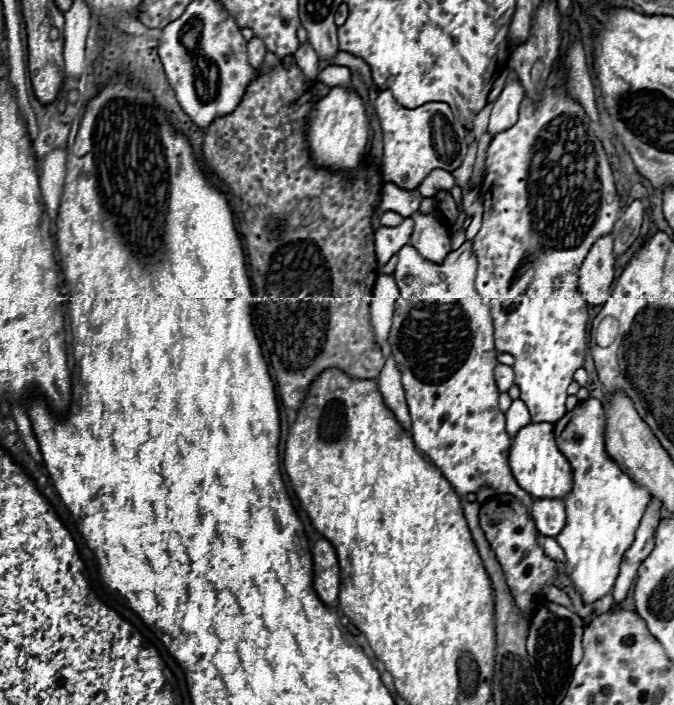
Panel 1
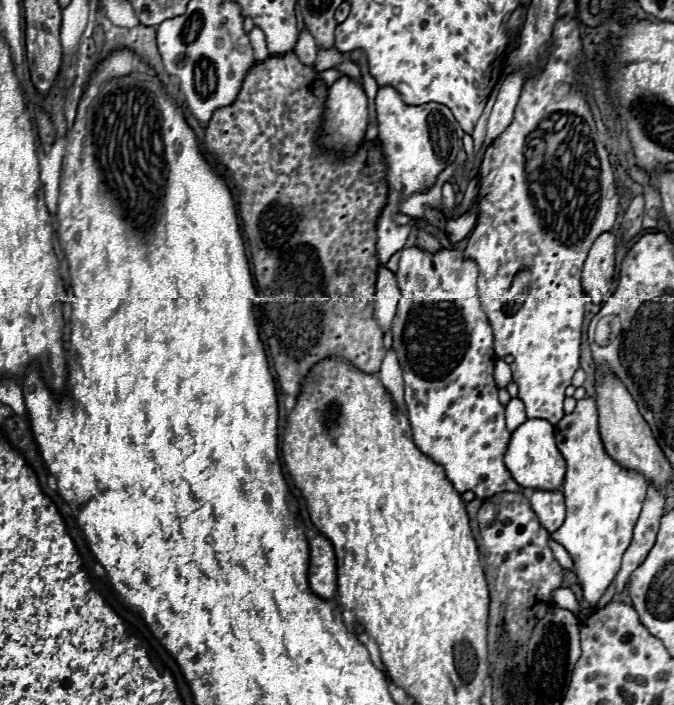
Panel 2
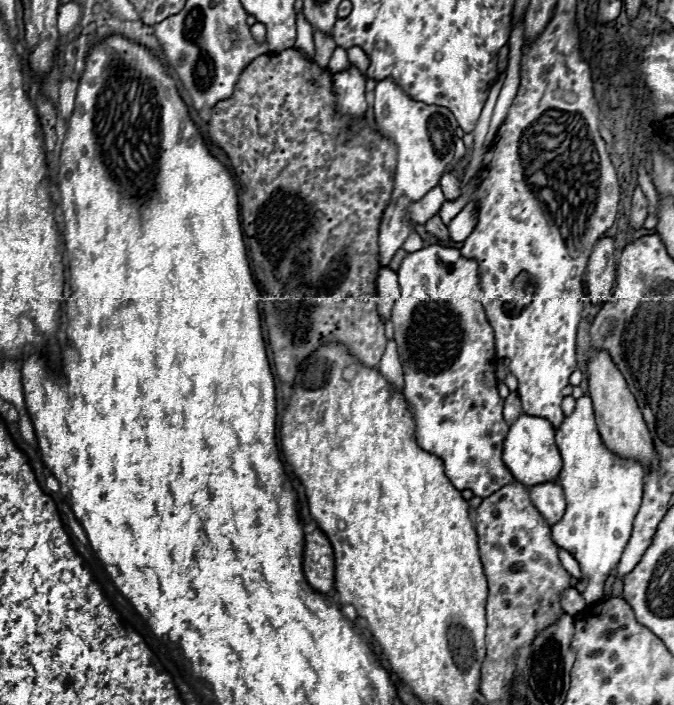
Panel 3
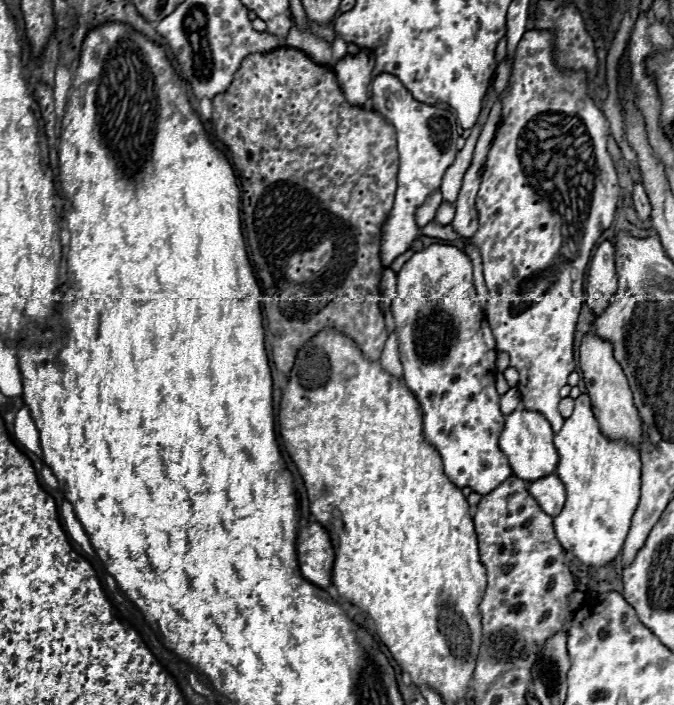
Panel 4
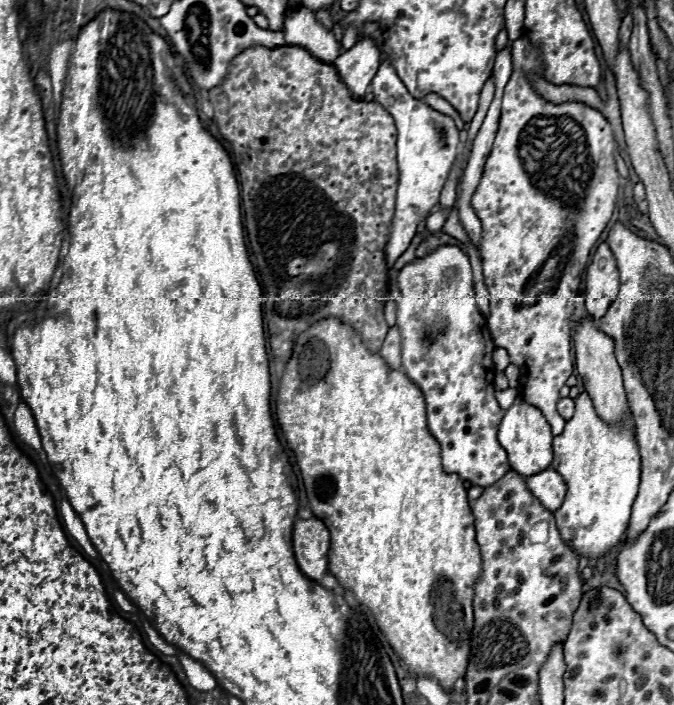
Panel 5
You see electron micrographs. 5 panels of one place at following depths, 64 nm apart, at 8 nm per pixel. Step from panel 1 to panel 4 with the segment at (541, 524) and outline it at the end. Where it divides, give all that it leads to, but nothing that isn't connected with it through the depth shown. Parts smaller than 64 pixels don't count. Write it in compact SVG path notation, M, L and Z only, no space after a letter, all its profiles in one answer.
M556 474L544 476L528 486L532 498L538 502L538 506L552 518L560 514L564 508L564 486Z

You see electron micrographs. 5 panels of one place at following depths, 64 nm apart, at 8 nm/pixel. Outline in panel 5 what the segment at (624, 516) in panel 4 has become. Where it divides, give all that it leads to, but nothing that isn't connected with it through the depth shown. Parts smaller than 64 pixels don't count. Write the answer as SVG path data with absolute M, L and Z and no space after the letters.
M582 392L576 398L576 412L570 420L566 420L564 432L554 436L554 462L552 468L564 478L568 492L564 498L564 504L554 512L556 526L560 530L560 536L568 546L578 556L584 556L588 560L592 558L604 558L610 550L618 548L620 542L624 540L624 532L628 528L632 504L638 494L638 484L640 484L640 454L638 454L638 444L634 438L632 422L628 420L626 426L608 426L604 424L594 406L592 400L586 392Z

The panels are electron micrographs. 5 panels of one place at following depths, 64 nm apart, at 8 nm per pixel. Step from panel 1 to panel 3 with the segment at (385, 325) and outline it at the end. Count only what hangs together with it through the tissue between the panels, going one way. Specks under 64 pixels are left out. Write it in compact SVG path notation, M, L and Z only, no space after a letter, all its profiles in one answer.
M384 266L384 268L378 272L376 288L378 288L378 298L376 298L378 314L380 314L380 318L386 322L386 320L392 316L392 304L394 304L396 298L400 296L396 272Z

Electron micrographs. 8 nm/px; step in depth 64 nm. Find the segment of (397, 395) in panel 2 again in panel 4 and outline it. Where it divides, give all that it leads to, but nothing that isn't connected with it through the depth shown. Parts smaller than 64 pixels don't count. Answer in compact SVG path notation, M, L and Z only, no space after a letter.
M392 332L388 336L388 342L384 346L382 358L380 358L380 366L394 378L402 378L402 364L400 364L400 356L398 356L398 340L396 340L396 332Z

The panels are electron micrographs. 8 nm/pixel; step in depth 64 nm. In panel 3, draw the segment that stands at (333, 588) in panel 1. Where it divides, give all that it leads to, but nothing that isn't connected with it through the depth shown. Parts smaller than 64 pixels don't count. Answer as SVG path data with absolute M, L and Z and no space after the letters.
M314 530L306 536L304 574L316 592L328 594L334 588L334 552L322 530Z

